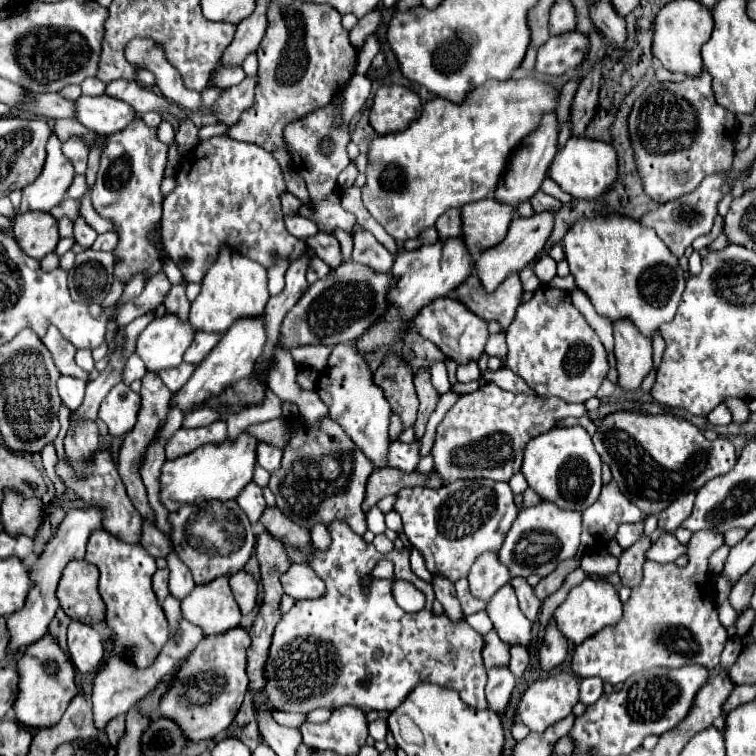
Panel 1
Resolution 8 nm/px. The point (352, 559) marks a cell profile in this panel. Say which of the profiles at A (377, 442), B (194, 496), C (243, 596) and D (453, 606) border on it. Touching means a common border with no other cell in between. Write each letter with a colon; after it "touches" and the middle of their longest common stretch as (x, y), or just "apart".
A: apart
B: apart
C: apart
D: touches (451, 619)

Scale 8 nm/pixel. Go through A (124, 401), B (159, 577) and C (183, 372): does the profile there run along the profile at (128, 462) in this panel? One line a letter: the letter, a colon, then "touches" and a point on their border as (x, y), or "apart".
A: touches (136, 416)
B: apart
C: touches (164, 384)

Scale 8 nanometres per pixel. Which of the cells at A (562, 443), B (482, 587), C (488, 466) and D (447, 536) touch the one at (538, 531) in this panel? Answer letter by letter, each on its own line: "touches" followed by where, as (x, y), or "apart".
A: touches (559, 507)
B: touches (504, 565)
C: apart
D: touches (508, 530)

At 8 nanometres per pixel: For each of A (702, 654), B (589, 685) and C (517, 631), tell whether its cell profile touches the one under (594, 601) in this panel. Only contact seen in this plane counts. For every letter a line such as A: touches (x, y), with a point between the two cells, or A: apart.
A: touches (603, 627)
B: apart
C: apart

